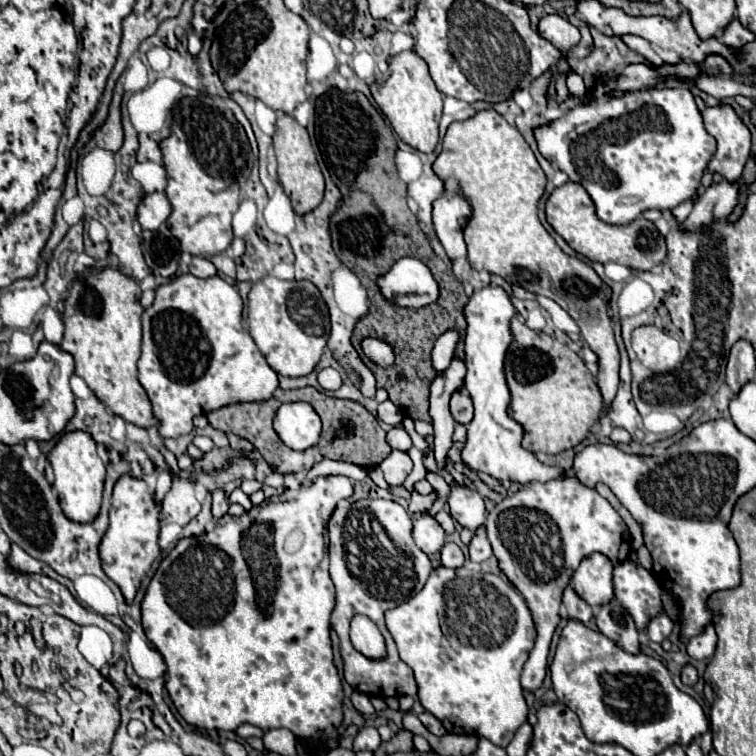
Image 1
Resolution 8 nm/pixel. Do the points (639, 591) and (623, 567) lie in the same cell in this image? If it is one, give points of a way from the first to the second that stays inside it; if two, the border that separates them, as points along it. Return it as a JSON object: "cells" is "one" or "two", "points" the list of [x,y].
{"cells":"one","points":[[629,579]]}

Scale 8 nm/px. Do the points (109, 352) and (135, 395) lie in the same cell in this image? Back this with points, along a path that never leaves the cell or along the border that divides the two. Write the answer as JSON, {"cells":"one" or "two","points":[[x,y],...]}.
{"cells":"one","points":[[123,379]]}

